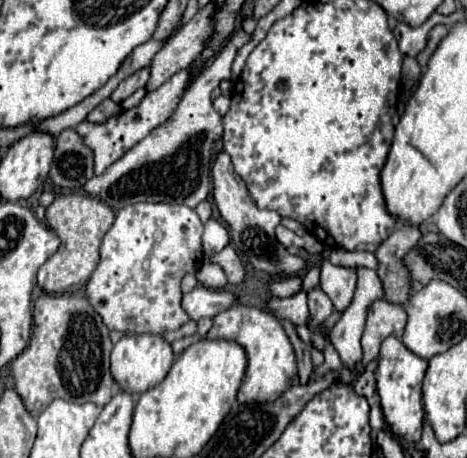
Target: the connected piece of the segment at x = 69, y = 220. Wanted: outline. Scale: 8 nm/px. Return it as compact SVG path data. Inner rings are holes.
M60 194L46 208L46 220L48 226L58 234L60 248L40 268L38 286L50 294L76 292L86 286L100 262L100 242L114 222L114 212L110 206L90 194Z

